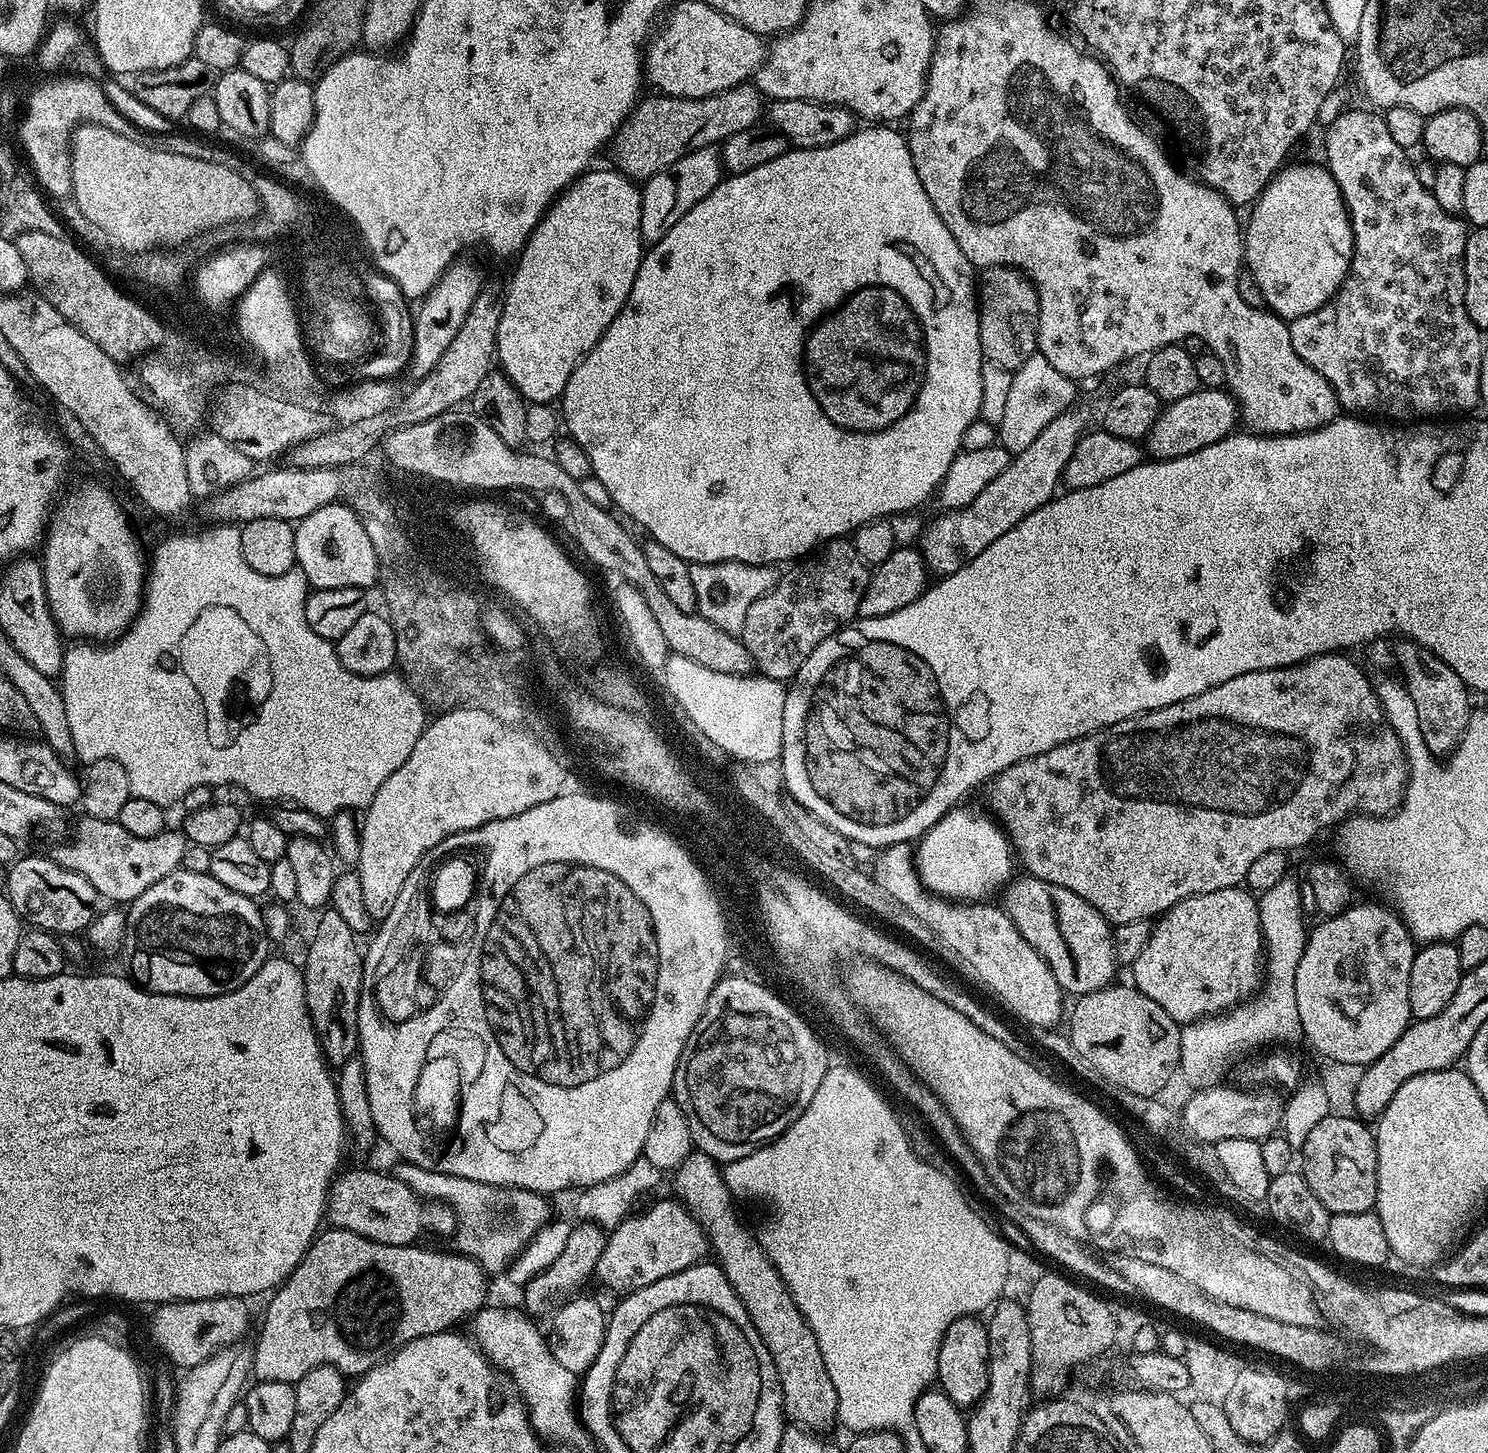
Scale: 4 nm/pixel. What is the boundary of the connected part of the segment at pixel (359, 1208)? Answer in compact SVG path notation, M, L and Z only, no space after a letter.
M360 1168L357 1172L343 1171L328 1189L326 1220L333 1228L350 1230L362 1238L382 1242L386 1246L415 1245L419 1236L448 1236L456 1231L456 1212L440 1200L425 1200L396 1175L371 1172Z

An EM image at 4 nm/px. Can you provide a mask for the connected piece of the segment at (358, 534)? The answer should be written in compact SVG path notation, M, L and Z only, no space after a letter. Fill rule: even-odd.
M337 502L327 504L314 514L306 514L295 525L296 531L296 563L299 571L304 573L309 585L313 589L318 588L363 588L371 589L372 583L377 583L381 575L379 558L375 556L374 546L370 542L370 537L363 529L362 522L356 517L355 510L349 508L347 503Z

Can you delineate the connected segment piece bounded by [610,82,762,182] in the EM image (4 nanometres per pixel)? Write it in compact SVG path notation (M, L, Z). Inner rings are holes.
M745 82L720 92L717 96L707 96L691 100L690 98L678 98L677 96L666 96L663 94L645 95L643 99L633 108L631 114L624 119L624 124L616 131L615 138L610 145L610 153L616 159L615 167L623 172L633 182L649 180L658 170L666 170L678 158L682 158L688 152L696 148L710 148L728 140L738 130L755 128L762 120L762 97L756 89L755 83Z

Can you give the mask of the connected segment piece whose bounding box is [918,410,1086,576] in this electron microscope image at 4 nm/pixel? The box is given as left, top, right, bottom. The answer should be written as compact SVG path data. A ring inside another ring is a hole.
M1069 410L1054 418L1054 422L1050 422L1050 426L1046 426L1046 430L1042 430L1042 434L1038 434L1038 438L1026 446L1026 450L1011 457L1006 470L985 486L970 504L943 513L944 516L921 531L918 548L931 573L941 576L958 571L1010 527L1016 526L1022 518L1028 517L1055 497L1056 486L1059 486L1080 437L1086 431L1084 416L1076 411Z

